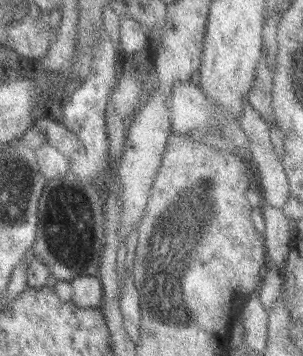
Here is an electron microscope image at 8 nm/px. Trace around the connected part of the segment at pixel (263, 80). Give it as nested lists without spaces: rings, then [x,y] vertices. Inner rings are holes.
[[[262,45],[262,56],[256,65],[254,83],[252,83],[250,92],[247,94],[246,101],[264,122],[269,123],[274,119],[270,104],[273,81],[264,55],[264,45]]]

